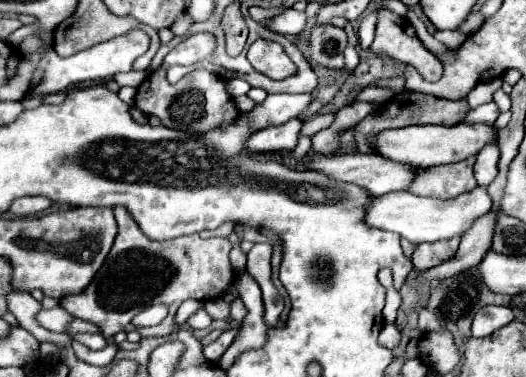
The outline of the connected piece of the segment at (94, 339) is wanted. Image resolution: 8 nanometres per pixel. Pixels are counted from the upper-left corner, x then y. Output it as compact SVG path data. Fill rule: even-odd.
M78 334L78 336L74 336L74 340L80 340L90 350L102 350L106 346L106 340L100 334Z

